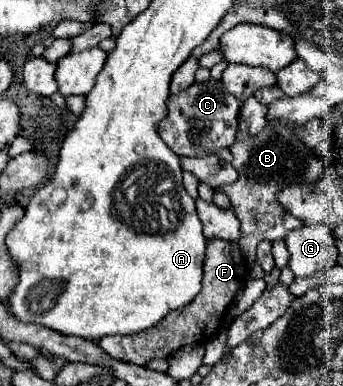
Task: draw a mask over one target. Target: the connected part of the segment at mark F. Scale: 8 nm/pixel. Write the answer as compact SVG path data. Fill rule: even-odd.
M208 239L200 295L188 307L184 307L180 311L172 311L156 327L152 327L148 331L142 331L136 335L126 335L126 337L108 335L108 337L100 339L98 341L100 349L116 361L146 367L148 361L152 361L156 357L168 357L168 355L172 355L172 351L178 351L186 345L206 343L220 329L222 319L224 319L226 311L230 309L228 305L232 305L236 293L244 287L246 271L248 271L248 265L238 249L238 243L222 241L222 239Z

